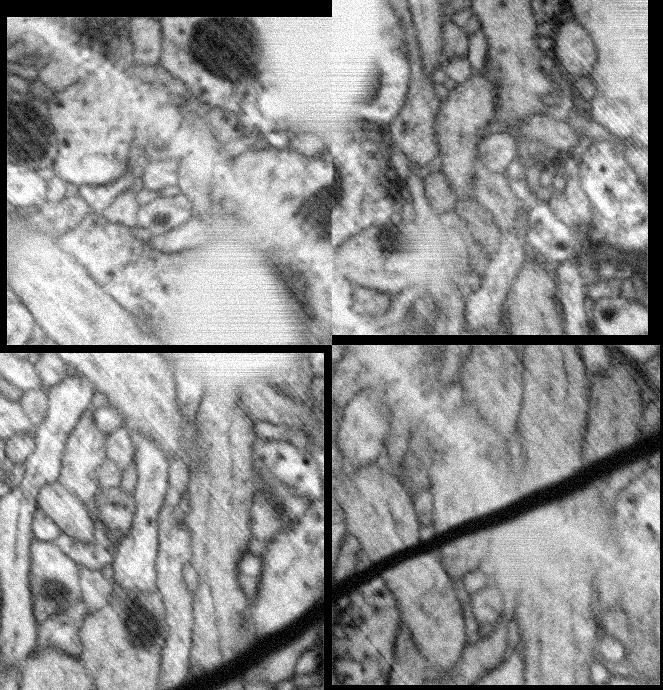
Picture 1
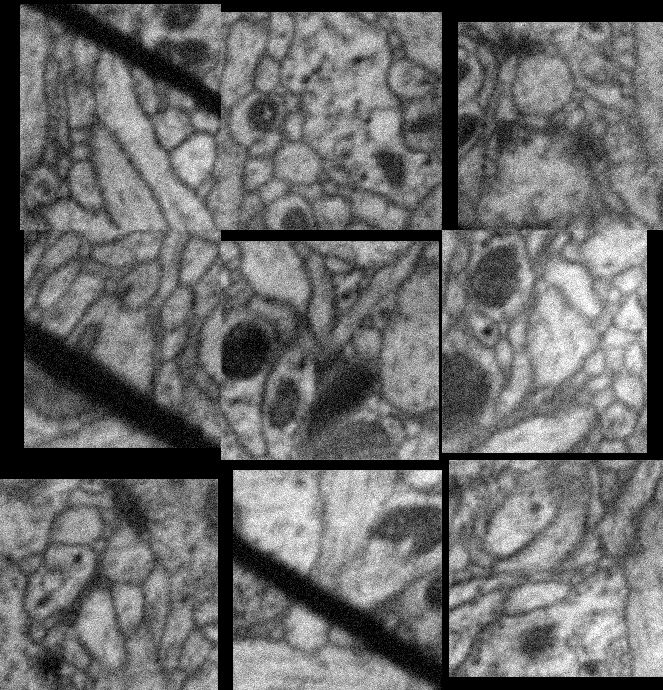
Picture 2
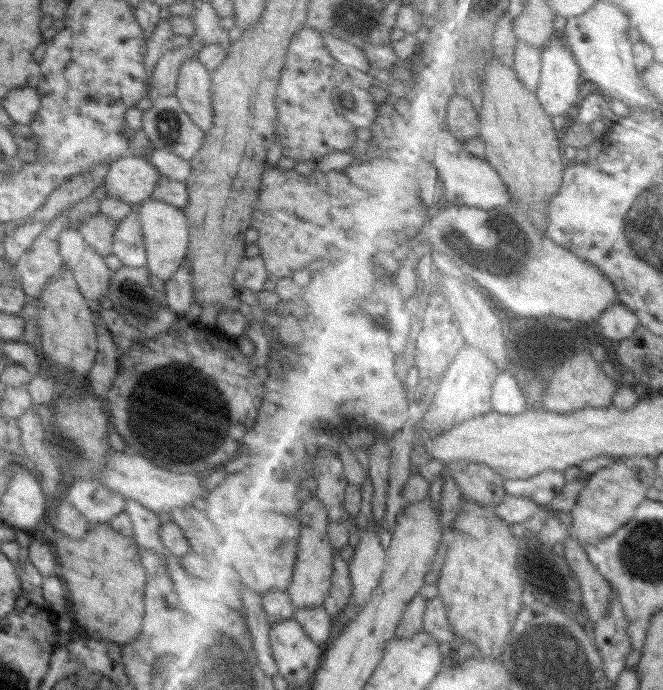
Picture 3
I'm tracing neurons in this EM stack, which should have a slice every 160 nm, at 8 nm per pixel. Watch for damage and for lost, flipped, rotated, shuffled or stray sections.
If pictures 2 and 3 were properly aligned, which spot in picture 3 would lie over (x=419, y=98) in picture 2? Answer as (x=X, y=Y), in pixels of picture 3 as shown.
(x=8, y=113)

